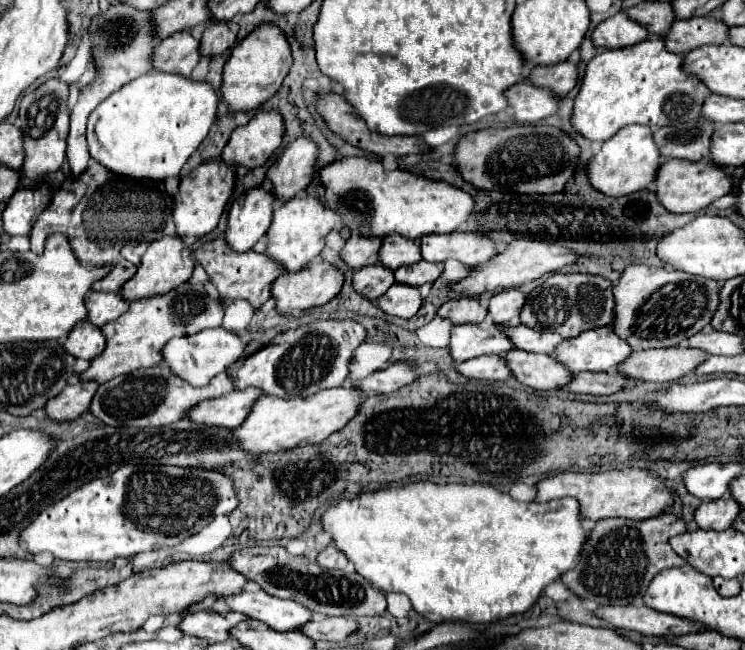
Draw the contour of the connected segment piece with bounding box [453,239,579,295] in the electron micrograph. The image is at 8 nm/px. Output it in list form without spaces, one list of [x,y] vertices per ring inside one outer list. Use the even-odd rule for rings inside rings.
[[[511,241],[507,245],[507,249],[503,253],[497,255],[497,259],[481,265],[475,269],[475,273],[459,283],[453,285],[455,291],[459,293],[467,293],[467,295],[479,295],[479,293],[485,293],[485,291],[501,291],[501,289],[509,289],[509,287],[519,287],[523,283],[529,283],[529,281],[535,281],[547,273],[557,273],[561,271],[563,267],[571,265],[577,261],[577,253],[571,251],[571,249],[565,249],[561,245],[555,245],[555,243],[545,243],[545,241]]]

